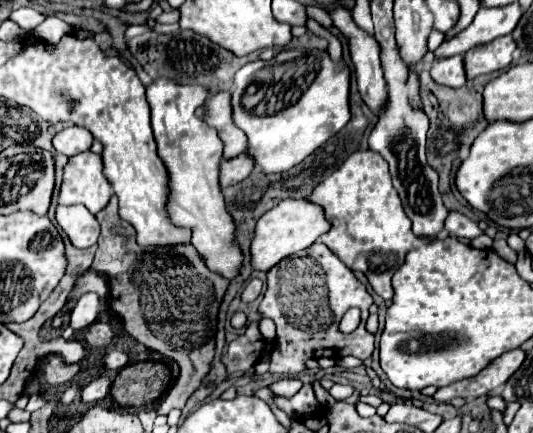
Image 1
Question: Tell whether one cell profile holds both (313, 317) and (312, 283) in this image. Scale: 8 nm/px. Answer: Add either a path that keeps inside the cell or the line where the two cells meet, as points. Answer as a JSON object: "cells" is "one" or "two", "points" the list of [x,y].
{"cells":"one","points":[[312,299]]}

